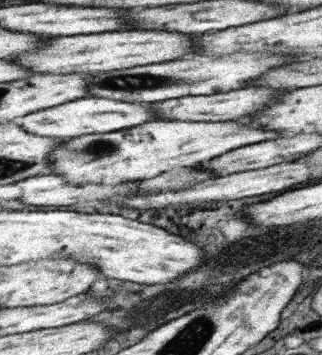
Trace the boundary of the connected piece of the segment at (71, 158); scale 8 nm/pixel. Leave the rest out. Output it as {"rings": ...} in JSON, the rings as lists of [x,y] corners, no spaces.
{"rings":[[[147,122],[142,126],[135,126],[129,130],[119,130],[104,134],[87,134],[75,139],[65,140],[64,144],[54,150],[50,164],[55,164],[55,174],[67,176],[71,182],[95,182],[95,184],[121,184],[121,182],[131,182],[131,180],[143,180],[143,178],[153,178],[161,172],[167,172],[177,166],[195,166],[199,162],[207,162],[211,158],[223,156],[231,150],[249,146],[249,144],[259,144],[265,140],[279,138],[281,134],[273,134],[273,130],[265,130],[263,126],[251,126],[239,122]]]}

